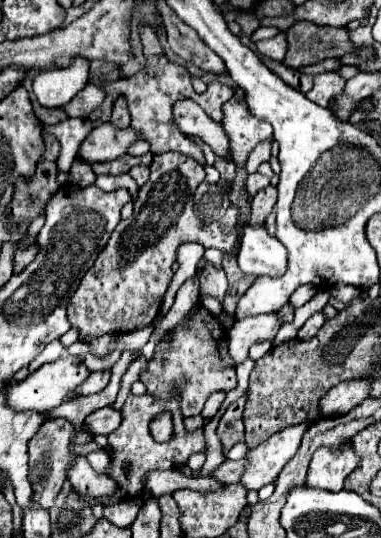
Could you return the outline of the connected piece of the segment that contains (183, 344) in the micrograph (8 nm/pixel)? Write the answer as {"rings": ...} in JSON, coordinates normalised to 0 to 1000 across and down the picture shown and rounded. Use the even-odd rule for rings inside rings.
{"rings":[[[522,565],[507,569],[480,599],[454,613],[449,639],[438,651],[407,647],[402,669],[386,673],[381,691],[370,691],[365,706],[386,717],[391,729],[423,729],[444,706],[465,706],[465,699],[496,699],[496,714],[486,714],[486,743],[475,743],[475,762],[486,773],[528,770],[543,740],[559,729],[606,729],[622,717],[617,673],[596,654],[591,639],[591,610],[575,591],[543,576],[522,576]]]}

